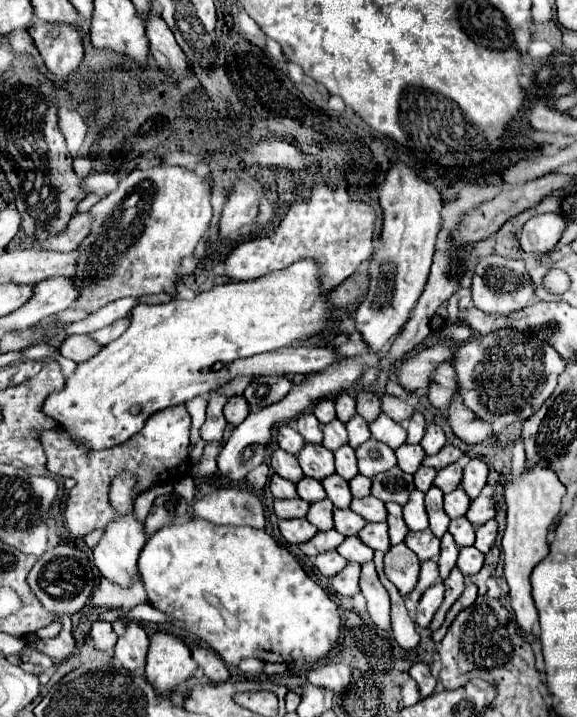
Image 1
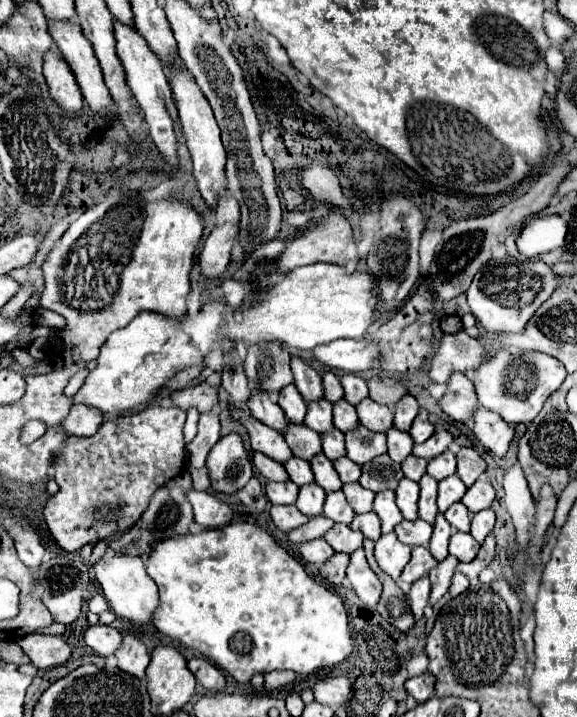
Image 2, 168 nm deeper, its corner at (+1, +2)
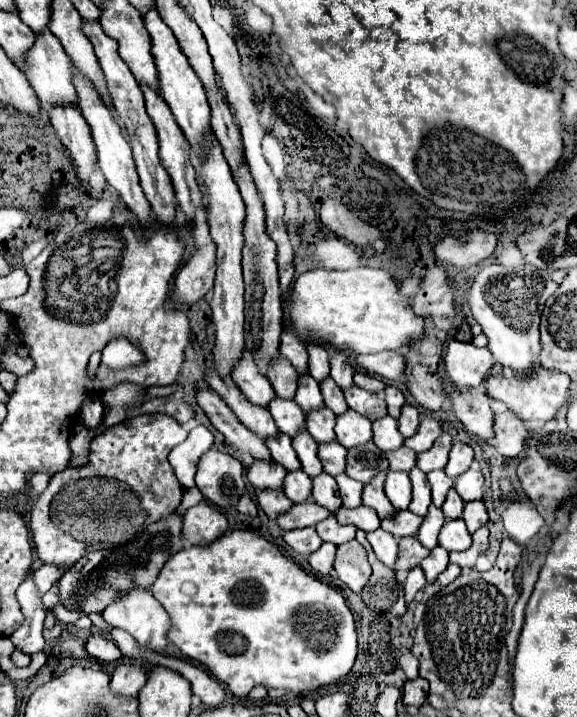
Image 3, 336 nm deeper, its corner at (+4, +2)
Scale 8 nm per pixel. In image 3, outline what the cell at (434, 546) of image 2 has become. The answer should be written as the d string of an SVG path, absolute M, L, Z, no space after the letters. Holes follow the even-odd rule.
M430 506L428 516L424 518L424 524L420 526L420 532L418 532L418 540L424 548L432 550L438 546L438 534L440 534L444 522L446 522L446 518L444 518L442 510L436 506Z

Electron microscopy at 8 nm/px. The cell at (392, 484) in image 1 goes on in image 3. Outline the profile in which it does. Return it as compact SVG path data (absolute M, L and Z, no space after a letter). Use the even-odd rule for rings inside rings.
M368 442L364 450L358 448L348 450L348 468L346 474L362 484L370 484L378 472L388 472L388 460L374 442Z

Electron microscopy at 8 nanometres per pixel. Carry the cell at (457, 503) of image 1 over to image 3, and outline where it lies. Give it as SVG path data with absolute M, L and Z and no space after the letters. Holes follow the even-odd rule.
M436 470L436 472L430 472L428 474L428 482L432 486L432 504L436 508L440 508L444 504L446 496L448 496L450 488L454 488L454 482L456 480L450 478L450 476L446 476L444 470Z

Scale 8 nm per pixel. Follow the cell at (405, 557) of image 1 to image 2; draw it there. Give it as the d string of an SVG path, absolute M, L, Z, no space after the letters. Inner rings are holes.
M395 532L381 534L375 542L375 560L383 572L387 572L393 580L399 580L405 564L411 558L411 548L399 542Z

